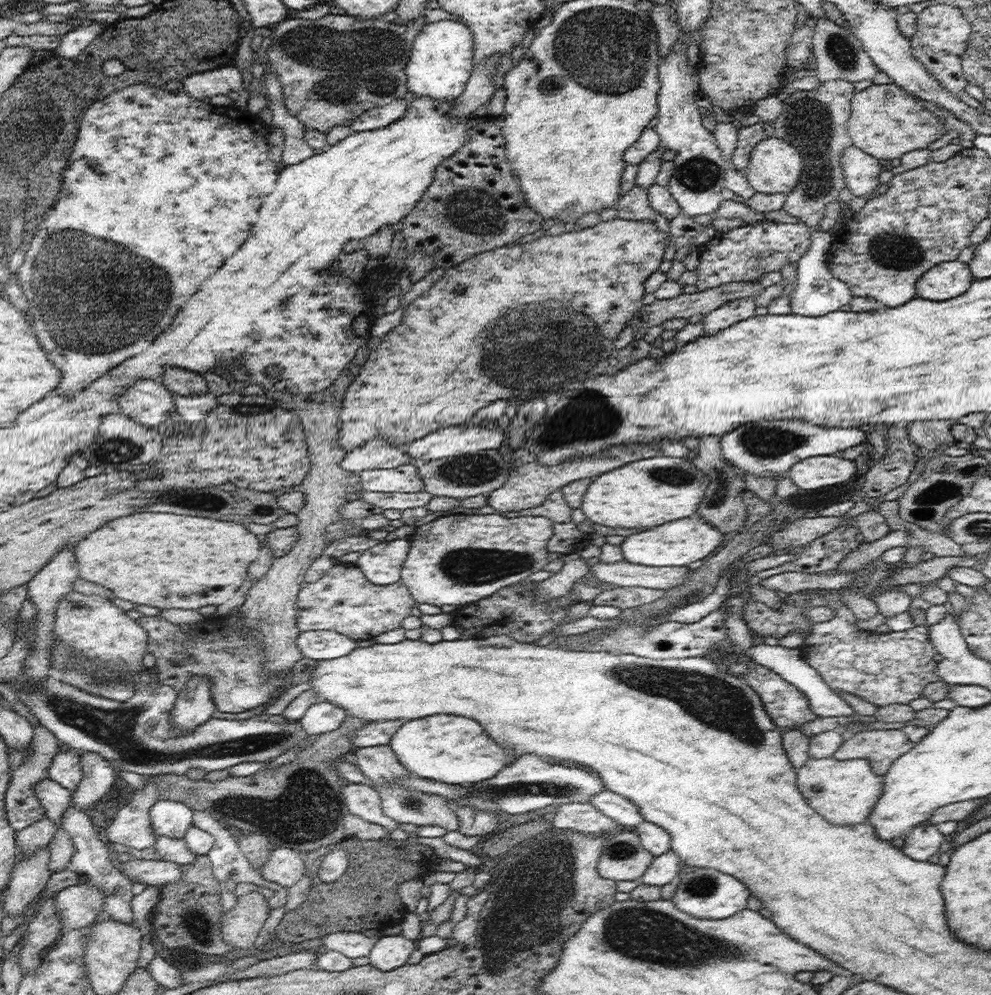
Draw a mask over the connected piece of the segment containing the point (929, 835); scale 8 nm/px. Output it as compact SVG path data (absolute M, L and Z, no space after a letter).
M928 823L926 826L914 827L904 836L900 849L913 860L924 862L936 852L940 852L940 844L944 840L945 835L937 829L937 825Z

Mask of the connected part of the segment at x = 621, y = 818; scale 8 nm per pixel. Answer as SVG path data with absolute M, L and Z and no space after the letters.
M608 789L591 796L591 800L588 801L622 826L636 826L640 821L645 820L641 810L638 810L630 799Z

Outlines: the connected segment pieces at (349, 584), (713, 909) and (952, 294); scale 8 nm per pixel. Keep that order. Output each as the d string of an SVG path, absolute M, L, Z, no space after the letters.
M339 561L334 563L318 580L302 582L297 594L297 627L302 632L333 629L355 641L374 639L388 630L402 627L402 620L410 616L415 603L408 587L401 581L390 585L377 585L371 583L355 564Z
M696 868L694 872L689 874L681 873L679 877L681 882L674 896L670 899L674 904L674 908L678 908L678 910L684 910L684 912L688 912L696 918L714 918L714 920L718 920L718 918L728 918L728 916L746 909L750 892L734 876L728 876L728 874L715 869Z
M950 260L933 266L917 280L916 296L928 300L956 298L970 288L972 280L968 263Z

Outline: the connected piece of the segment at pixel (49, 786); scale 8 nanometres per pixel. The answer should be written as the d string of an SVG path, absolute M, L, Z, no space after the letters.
M50 778L36 784L35 791L45 808L46 816L51 818L56 826L63 826L62 817L73 800L71 792Z

